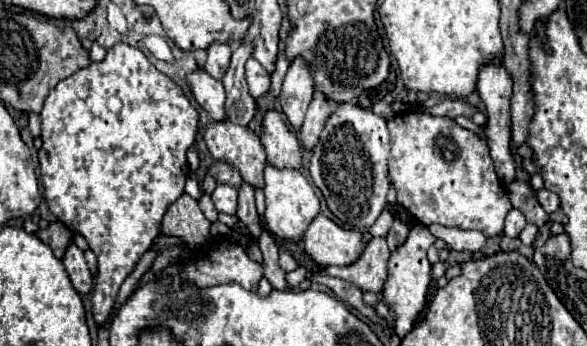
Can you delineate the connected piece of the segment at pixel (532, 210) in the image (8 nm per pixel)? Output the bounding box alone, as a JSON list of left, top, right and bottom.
[509,180,549,226]

